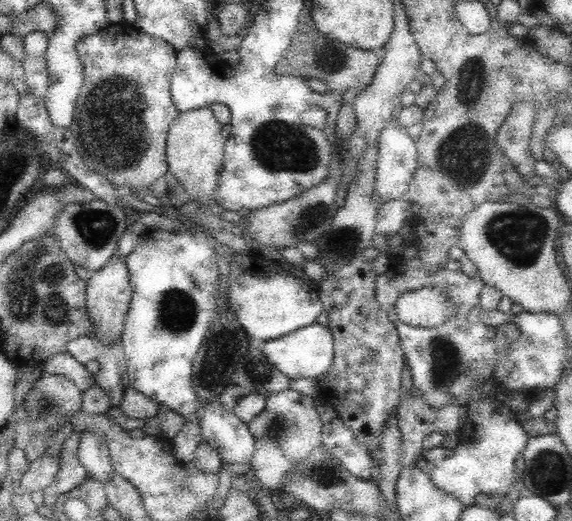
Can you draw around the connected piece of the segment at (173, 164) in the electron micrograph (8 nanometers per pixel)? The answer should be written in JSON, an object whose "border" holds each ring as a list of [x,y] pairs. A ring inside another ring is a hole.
{"border":[[[208,105],[207,107],[180,112],[173,121],[167,136],[166,154],[168,171],[177,178],[179,183],[184,185],[186,192],[193,200],[197,200],[209,207],[215,203],[213,195],[215,195],[215,189],[217,189],[217,183],[219,183],[219,171],[221,171],[224,161],[226,138],[221,135],[222,127],[223,125],[217,121]]]}

